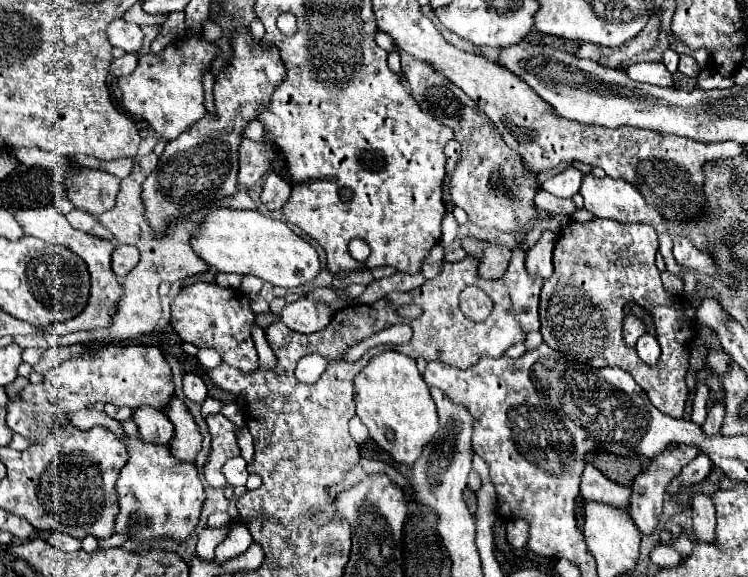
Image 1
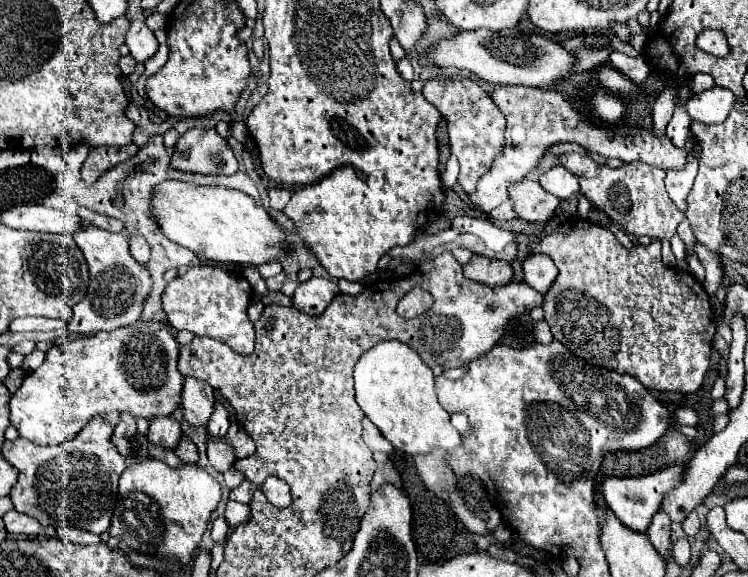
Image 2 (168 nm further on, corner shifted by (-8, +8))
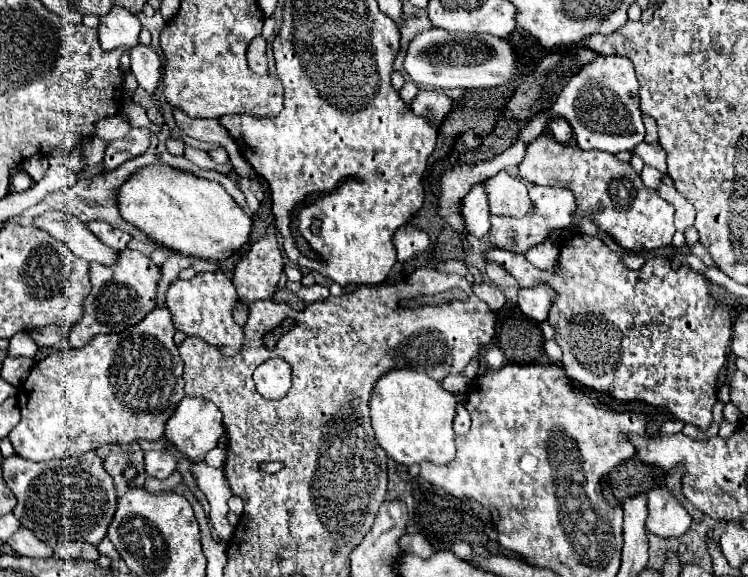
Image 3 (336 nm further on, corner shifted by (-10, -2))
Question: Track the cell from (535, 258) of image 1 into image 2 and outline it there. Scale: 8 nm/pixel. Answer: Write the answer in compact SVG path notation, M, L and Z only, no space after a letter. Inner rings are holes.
M532 254L524 260L524 278L530 286L536 286L538 292L546 292L556 276L558 268L548 254Z

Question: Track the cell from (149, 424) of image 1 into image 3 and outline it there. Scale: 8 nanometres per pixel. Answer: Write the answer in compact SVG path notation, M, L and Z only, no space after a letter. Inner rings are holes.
M170 450L148 452L148 454L144 454L144 470L148 476L164 480L176 470L176 458Z

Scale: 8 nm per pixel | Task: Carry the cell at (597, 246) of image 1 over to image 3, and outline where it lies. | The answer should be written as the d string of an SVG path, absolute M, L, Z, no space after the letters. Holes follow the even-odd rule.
M576 234L576 236L572 236L570 240L566 240L562 244L562 248L560 248L560 274L558 272L552 274L552 272L538 270L524 256L516 256L514 252L504 252L500 248L486 250L484 258L486 258L486 262L500 264L508 274L512 274L518 280L518 284L522 288L532 288L536 284L548 284L556 292L556 298L552 300L552 306L550 306L548 322L556 330L554 340L562 348L562 354L564 354L562 356L562 366L564 366L568 376L572 376L574 380L582 382L584 386L588 386L588 388L592 388L596 392L612 396L612 398L616 398L620 402L636 402L638 400L638 402L646 402L646 404L652 404L652 406L668 408L676 416L676 420L680 420L684 424L694 424L700 430L710 428L710 424L712 424L712 406L716 402L714 384L716 384L720 368L726 362L726 348L728 348L730 338L732 338L732 316L730 316L730 308L710 294L710 280L706 276L698 274L690 266L680 266L680 270L672 270L672 266L670 266L670 262L666 258L650 258L642 266L642 270L628 270L626 264L620 260L620 256L614 250L610 250L600 238L586 236L586 234Z

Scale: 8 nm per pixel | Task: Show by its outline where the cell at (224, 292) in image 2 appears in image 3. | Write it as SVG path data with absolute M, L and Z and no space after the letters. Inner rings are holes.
M200 272L192 280L174 280L166 292L166 304L172 312L172 320L174 320L176 330L182 330L186 336L200 336L208 344L216 344L224 356L234 356L242 348L242 342L244 342L242 328L232 320L232 308L236 302L238 302L236 288L224 272Z

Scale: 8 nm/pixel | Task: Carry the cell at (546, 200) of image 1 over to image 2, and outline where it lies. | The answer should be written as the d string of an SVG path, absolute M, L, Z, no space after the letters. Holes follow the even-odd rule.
M536 180L510 186L510 198L518 218L528 222L546 222L562 202L560 198L546 192Z

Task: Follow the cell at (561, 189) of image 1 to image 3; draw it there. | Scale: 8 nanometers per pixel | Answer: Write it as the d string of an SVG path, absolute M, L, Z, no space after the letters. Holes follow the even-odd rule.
M530 186L528 196L534 204L534 208L528 212L526 218L508 218L508 216L492 216L490 218L490 232L488 240L492 246L510 250L516 254L526 254L530 248L542 244L552 230L570 228L572 226L572 208L574 208L574 196L568 192L568 188L562 186Z

